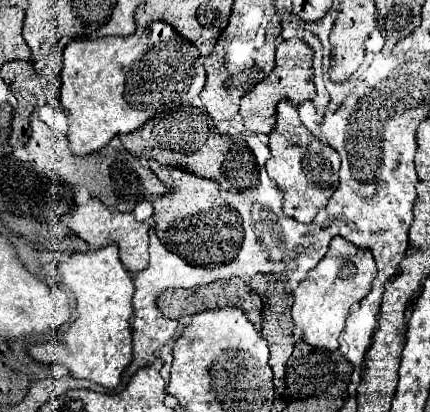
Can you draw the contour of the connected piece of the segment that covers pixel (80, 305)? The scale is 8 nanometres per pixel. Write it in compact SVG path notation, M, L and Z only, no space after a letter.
M104 246L90 252L74 252L64 262L56 262L56 272L76 296L76 320L60 328L56 338L50 342L34 342L28 346L28 354L40 362L60 362L70 368L76 378L88 378L104 388L116 388L120 374L132 360L132 278L118 258L118 248Z

